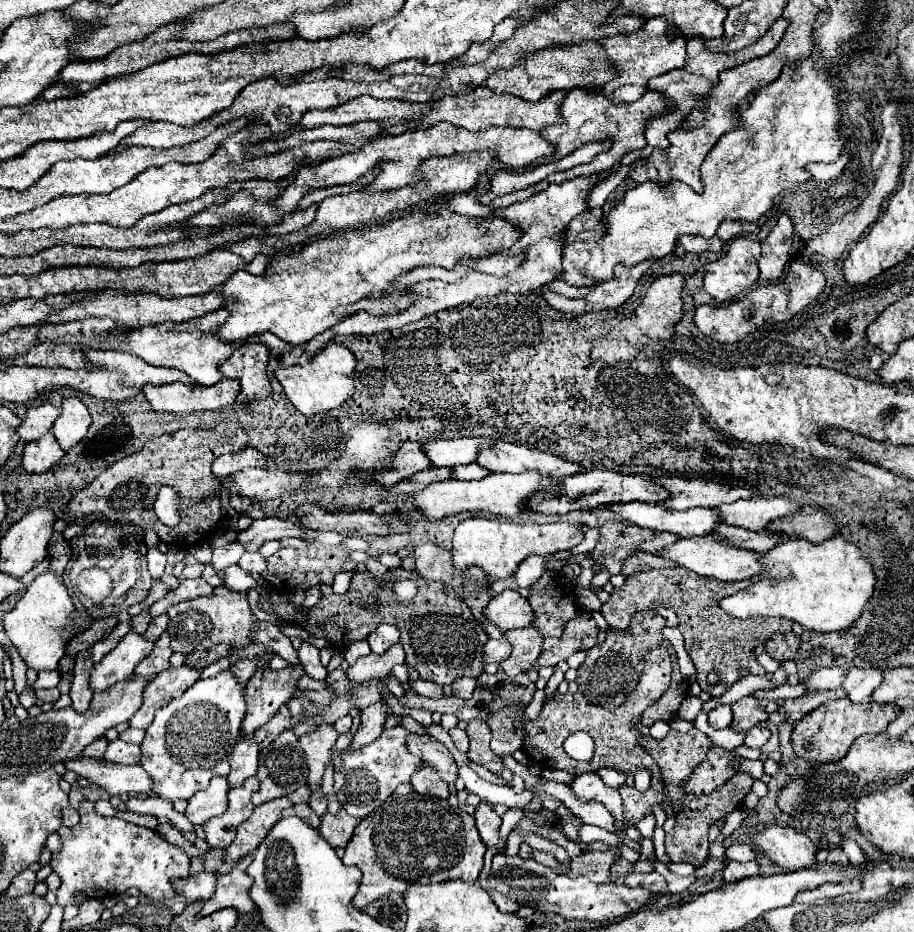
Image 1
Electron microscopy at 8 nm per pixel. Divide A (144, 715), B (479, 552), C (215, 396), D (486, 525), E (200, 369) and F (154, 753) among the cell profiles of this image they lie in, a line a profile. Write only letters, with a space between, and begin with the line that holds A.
A
B D
C
E
F

